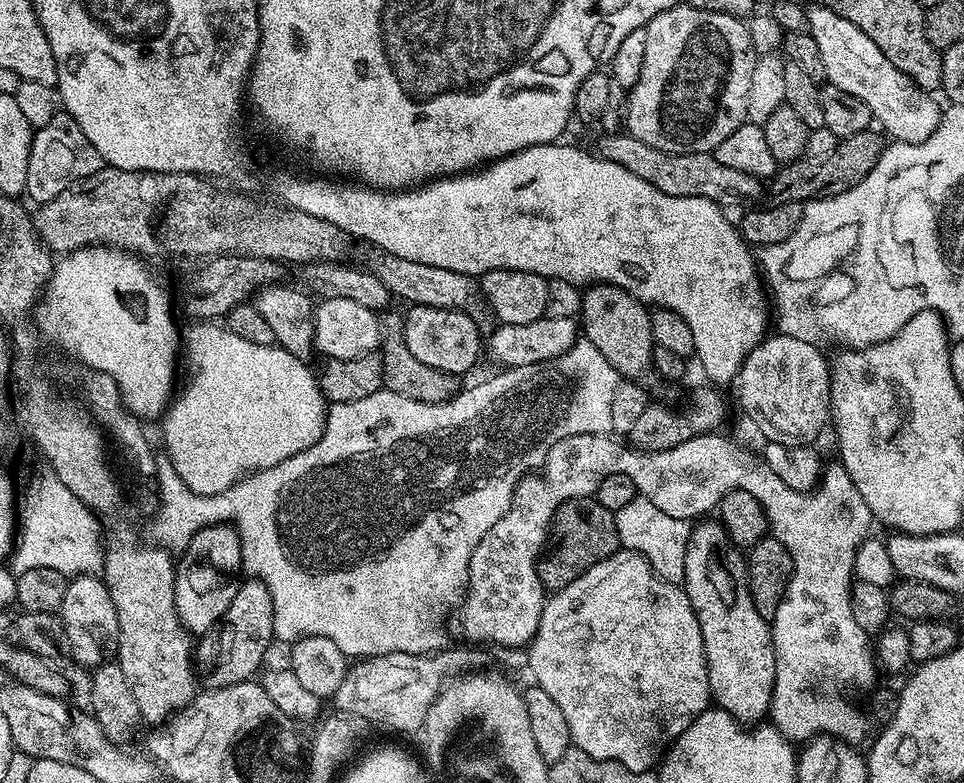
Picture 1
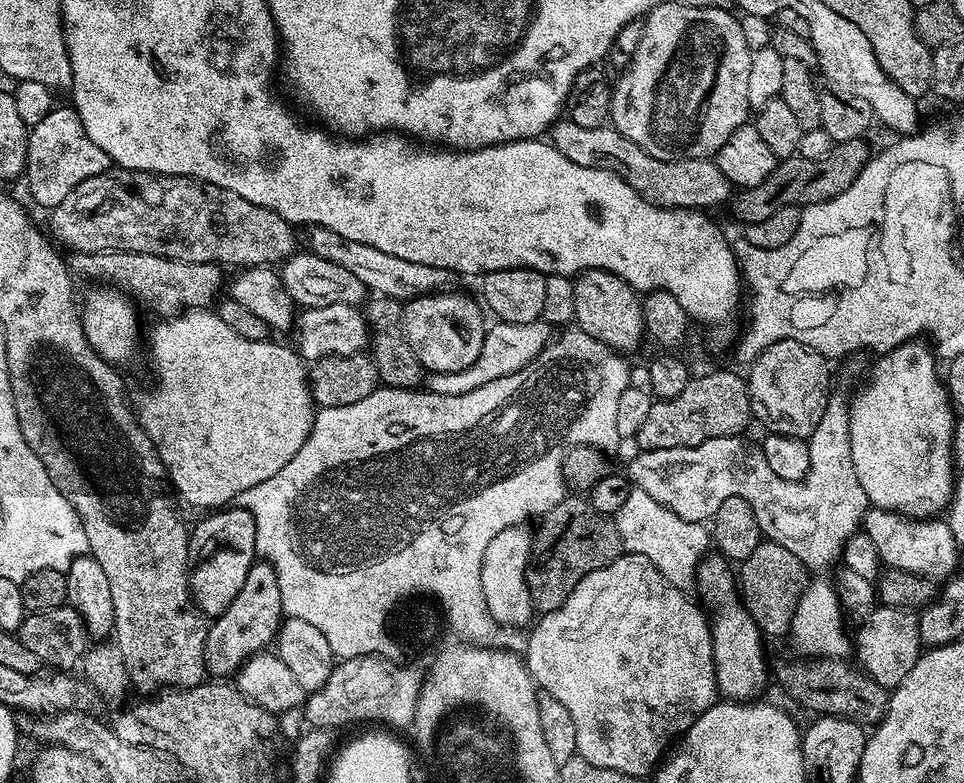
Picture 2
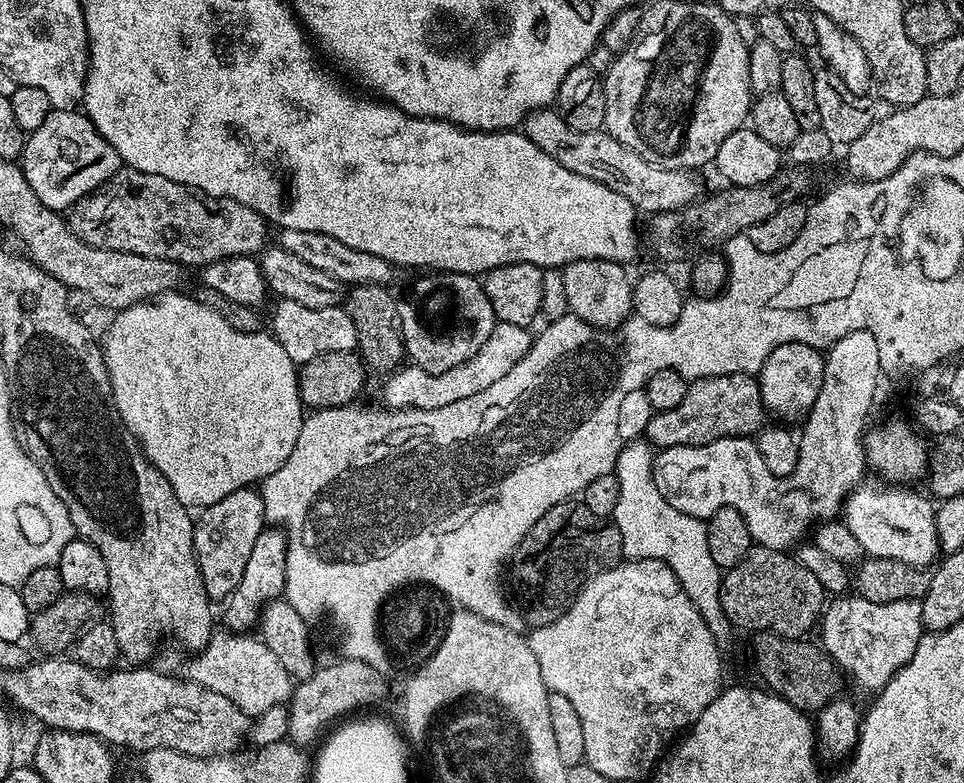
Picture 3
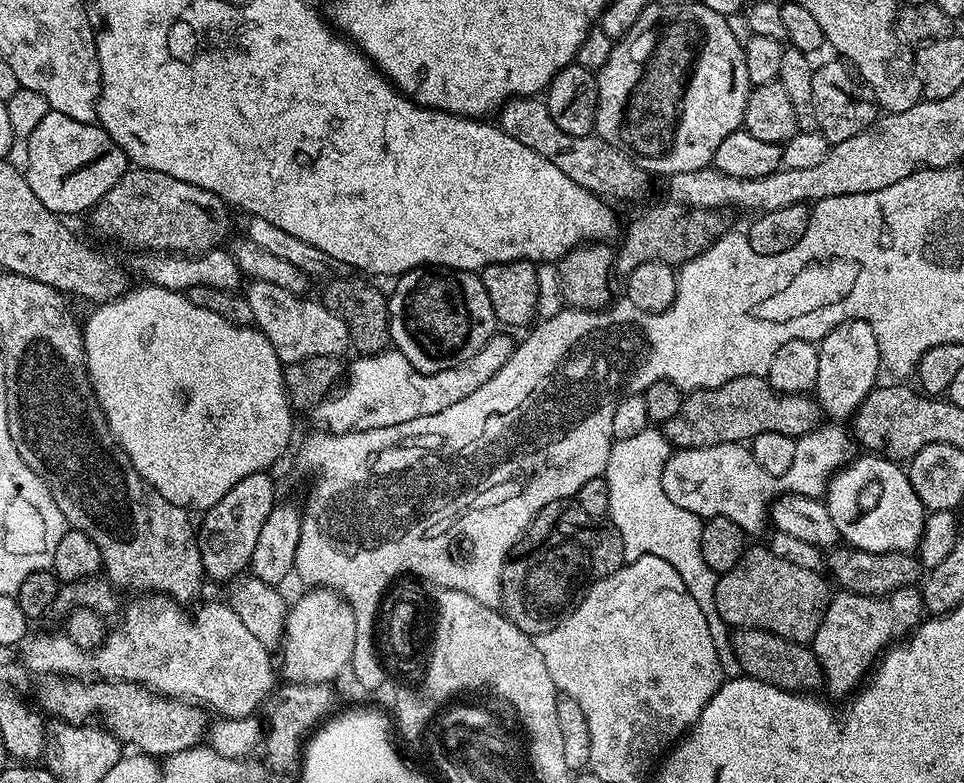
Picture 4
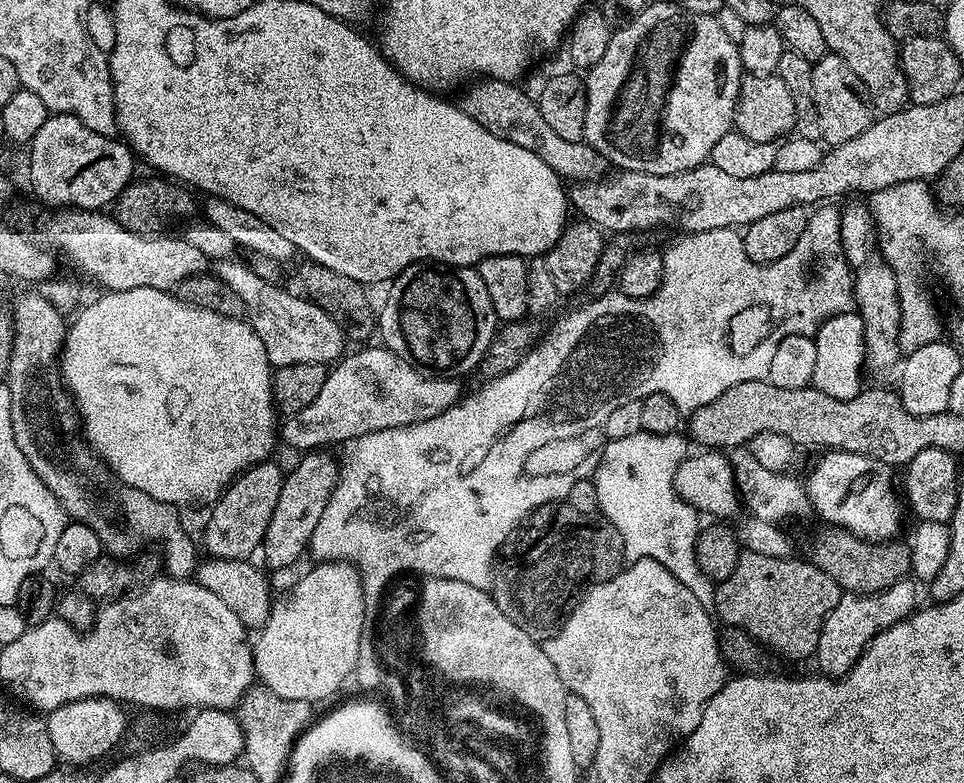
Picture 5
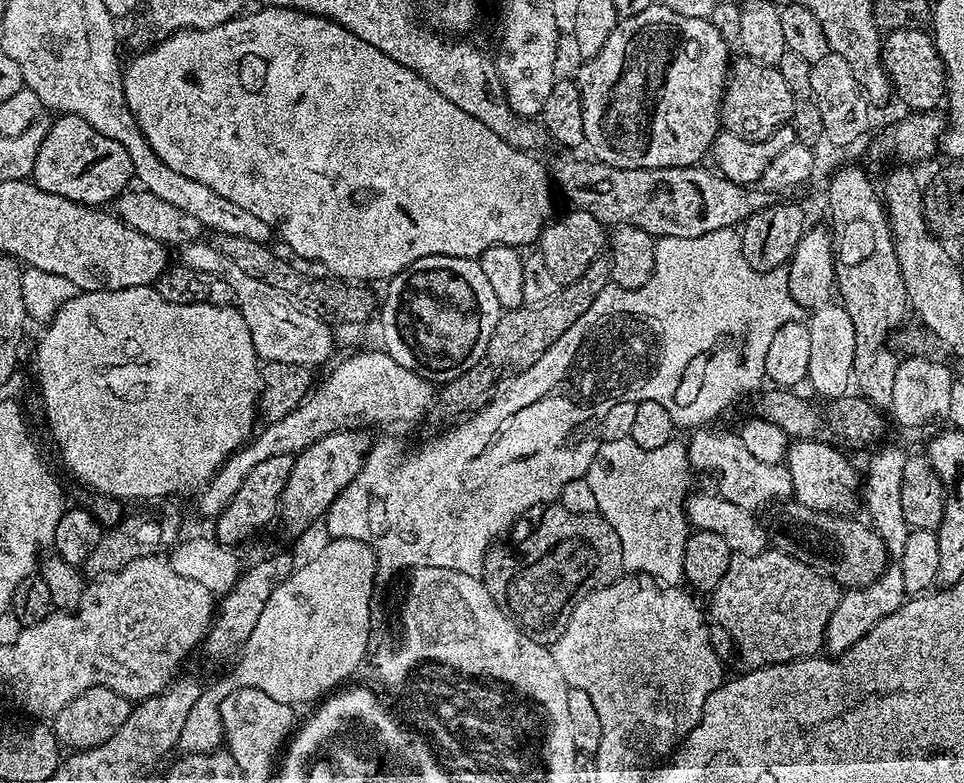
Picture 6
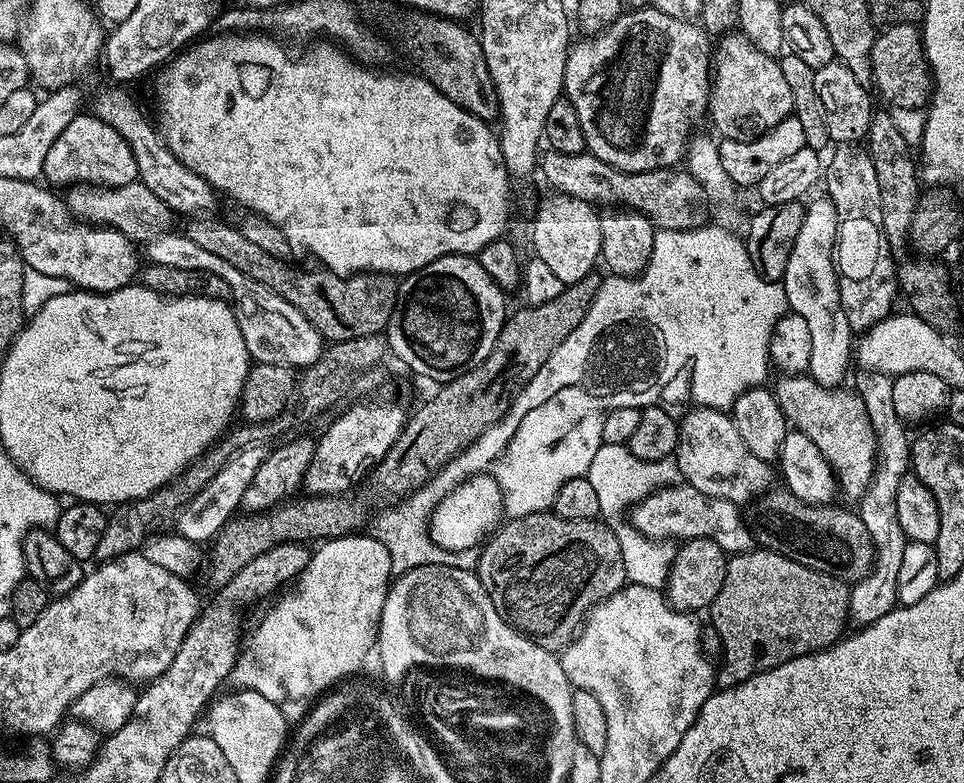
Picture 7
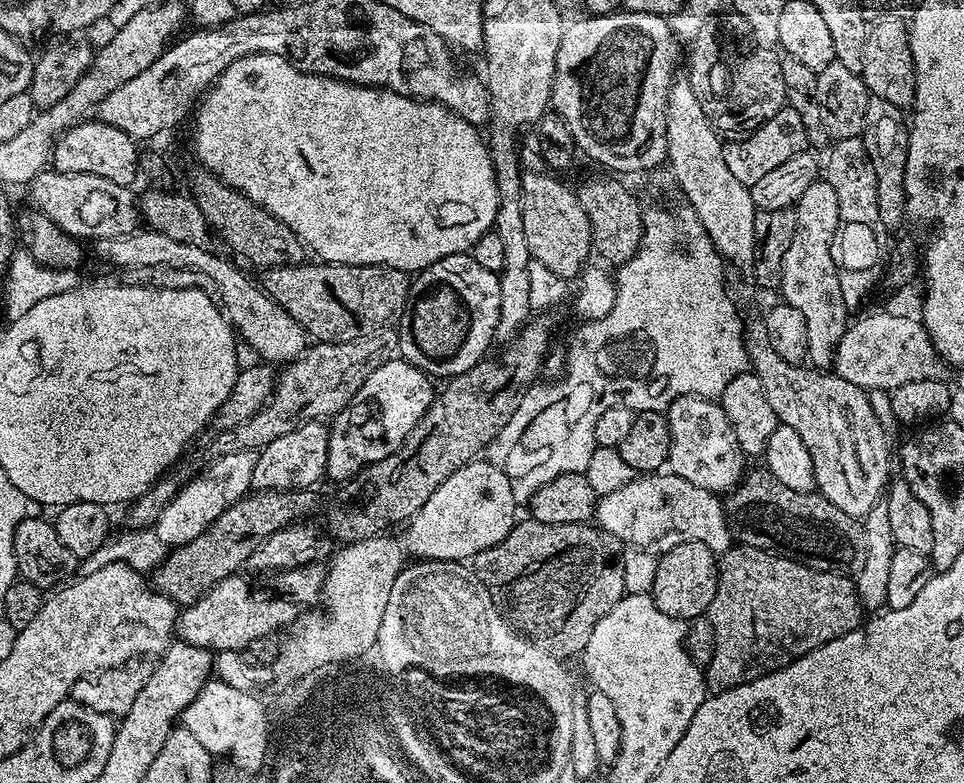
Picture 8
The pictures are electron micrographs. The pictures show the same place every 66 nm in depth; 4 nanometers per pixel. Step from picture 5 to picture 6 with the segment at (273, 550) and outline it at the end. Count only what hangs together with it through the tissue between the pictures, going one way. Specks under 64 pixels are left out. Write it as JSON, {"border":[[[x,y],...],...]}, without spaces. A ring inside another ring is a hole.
{"border":[[[364,430],[335,432],[326,438],[318,438],[314,446],[295,457],[286,490],[282,492],[278,513],[279,523],[284,523],[284,528],[290,535],[302,535],[319,516],[321,519],[327,513],[334,498],[338,498],[338,494],[342,494],[342,490],[354,482],[364,464],[364,457],[374,443],[373,437],[368,435]]]}

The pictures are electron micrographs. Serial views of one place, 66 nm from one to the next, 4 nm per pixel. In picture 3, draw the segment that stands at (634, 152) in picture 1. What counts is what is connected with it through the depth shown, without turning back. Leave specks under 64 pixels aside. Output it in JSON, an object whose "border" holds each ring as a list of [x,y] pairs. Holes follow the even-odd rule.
{"border":[[[555,107],[540,108],[524,119],[522,131],[538,150],[546,150],[554,162],[562,162],[566,170],[582,174],[582,178],[594,178],[610,186],[622,198],[626,198],[640,214],[679,210],[687,204],[694,204],[705,195],[706,189],[700,181],[701,173],[691,168],[663,168],[654,162],[646,162],[642,154],[634,154],[630,146],[622,146],[618,138],[609,132],[583,132],[566,126],[566,122]]]}

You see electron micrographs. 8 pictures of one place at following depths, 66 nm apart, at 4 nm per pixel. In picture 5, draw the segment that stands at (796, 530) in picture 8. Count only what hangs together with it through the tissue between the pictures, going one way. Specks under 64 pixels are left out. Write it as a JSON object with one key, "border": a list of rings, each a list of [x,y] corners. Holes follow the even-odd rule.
{"border":[[[819,526],[798,540],[798,552],[805,560],[811,560],[822,574],[830,574],[834,582],[845,593],[869,596],[872,592],[881,592],[894,582],[905,579],[911,573],[910,550],[904,542],[873,542],[863,540],[847,532],[844,528]]]}

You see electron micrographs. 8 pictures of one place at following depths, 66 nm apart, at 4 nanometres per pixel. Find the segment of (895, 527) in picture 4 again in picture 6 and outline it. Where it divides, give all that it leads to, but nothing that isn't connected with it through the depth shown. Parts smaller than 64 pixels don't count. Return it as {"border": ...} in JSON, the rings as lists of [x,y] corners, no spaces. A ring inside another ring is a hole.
{"border":[[[817,438],[815,440],[792,440],[788,445],[788,458],[787,458],[787,466],[790,470],[790,478],[792,479],[792,496],[794,497],[795,503],[801,504],[802,506],[806,506],[807,508],[813,508],[814,510],[818,510],[819,512],[834,512],[837,514],[852,514],[855,513],[855,508],[857,504],[858,508],[858,493],[862,488],[862,476],[858,471],[856,473],[856,468],[851,464],[850,461],[847,460],[846,457],[843,456],[842,453],[839,452],[838,449],[835,448],[832,444],[823,444],[823,439]]]}

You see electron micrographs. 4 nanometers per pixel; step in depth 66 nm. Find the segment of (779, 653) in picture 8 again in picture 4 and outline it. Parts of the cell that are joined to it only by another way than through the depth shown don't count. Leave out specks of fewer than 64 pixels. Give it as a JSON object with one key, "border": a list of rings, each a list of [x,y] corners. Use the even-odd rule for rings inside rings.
{"border":[[[749,547],[742,554],[742,558],[738,558],[734,570],[723,573],[717,579],[714,602],[718,606],[718,614],[722,614],[722,618],[733,629],[757,628],[780,635],[793,644],[808,646],[811,645],[814,634],[818,634],[818,626],[822,626],[822,618],[828,609],[829,581],[824,581],[824,578],[819,572],[805,570],[803,566],[794,566],[794,562],[786,562],[786,558],[778,558],[778,554],[774,554],[771,547]]]}

